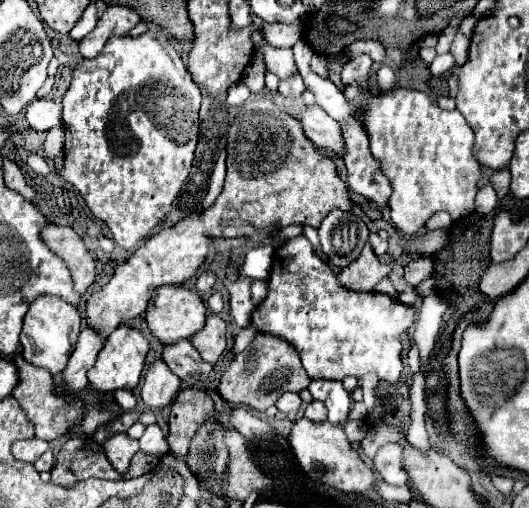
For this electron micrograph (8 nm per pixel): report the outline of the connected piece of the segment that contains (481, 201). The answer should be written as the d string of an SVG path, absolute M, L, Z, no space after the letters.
M486 184L486 186L480 188L478 194L476 194L476 210L478 210L480 214L488 214L488 212L494 210L496 200L498 200L498 198L496 198L496 192L494 192L492 184Z

